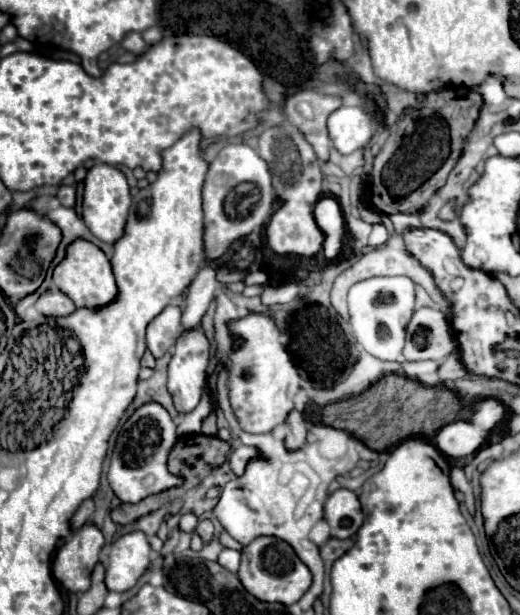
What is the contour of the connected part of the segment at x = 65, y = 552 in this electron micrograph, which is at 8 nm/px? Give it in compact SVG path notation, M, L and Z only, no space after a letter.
M85 524L81 530L73 534L71 540L67 540L65 546L59 548L55 560L53 560L53 576L55 580L69 592L83 592L89 588L89 578L93 572L93 566L99 562L99 550L103 548L103 534L97 526Z

